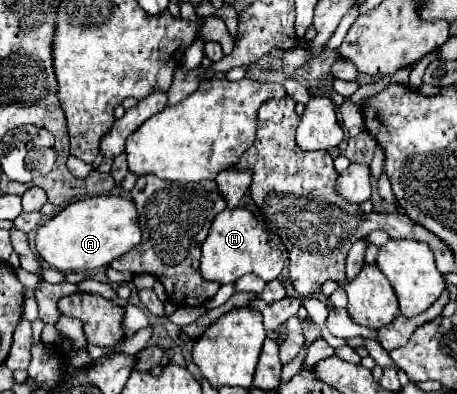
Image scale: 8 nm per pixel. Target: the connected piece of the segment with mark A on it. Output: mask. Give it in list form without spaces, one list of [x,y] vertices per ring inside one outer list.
[[[96,195],[66,205],[58,215],[40,225],[36,233],[38,255],[54,269],[62,273],[86,273],[110,265],[116,257],[128,253],[140,243],[138,213],[130,199],[116,195]]]

